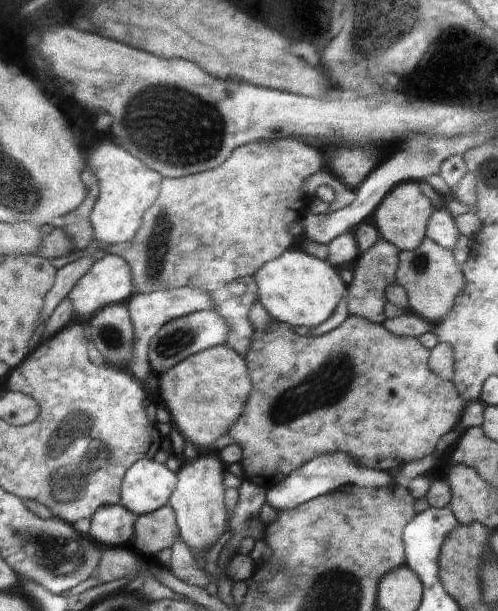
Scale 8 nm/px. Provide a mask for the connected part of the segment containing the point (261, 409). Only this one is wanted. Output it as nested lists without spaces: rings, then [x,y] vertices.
[[[349,315],[344,323],[341,323],[338,327],[318,332],[300,331],[289,324],[275,320],[266,327],[268,327],[266,331],[254,331],[248,353],[244,356],[248,361],[249,374],[252,376],[253,391],[246,402],[244,413],[234,423],[234,431],[230,431],[230,437],[242,448],[242,459],[240,461],[243,471],[242,477],[251,481],[254,485],[259,485],[265,490],[272,486],[280,486],[287,475],[292,474],[299,467],[304,467],[314,458],[334,453],[344,453],[344,455],[352,457],[356,463],[360,463],[364,467],[380,469],[380,471],[388,472],[392,469],[401,469],[402,465],[420,461],[422,457],[430,455],[434,451],[434,445],[438,443],[438,439],[444,433],[448,433],[460,417],[460,411],[464,407],[461,393],[457,391],[457,387],[452,380],[442,379],[442,377],[438,377],[436,373],[430,371],[428,359],[431,350],[426,348],[419,338],[398,337],[390,333],[383,323],[374,323],[372,320],[354,317],[354,315]]]

